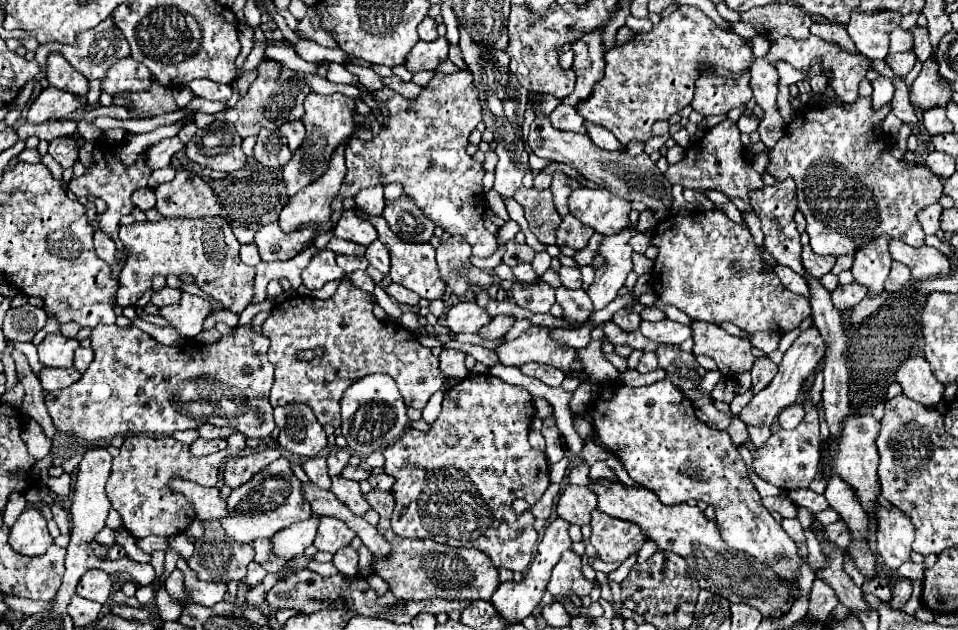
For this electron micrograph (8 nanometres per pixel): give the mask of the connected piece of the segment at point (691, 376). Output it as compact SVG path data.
M660 346L656 350L658 366L666 370L666 376L682 390L700 386L706 370L696 362L692 352L682 352L678 346Z

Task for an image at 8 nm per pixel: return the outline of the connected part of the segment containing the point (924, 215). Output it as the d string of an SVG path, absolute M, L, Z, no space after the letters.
M932 204L932 206L924 208L922 212L918 212L918 220L926 234L936 234L940 230L940 214L942 214L940 204Z

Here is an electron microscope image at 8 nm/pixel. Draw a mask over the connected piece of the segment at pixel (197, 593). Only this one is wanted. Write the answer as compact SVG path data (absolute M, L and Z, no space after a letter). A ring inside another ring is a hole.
M178 560L178 570L184 574L184 592L190 596L194 604L200 606L214 606L216 602L224 600L226 584L224 582L202 582L198 580L198 574L192 572L186 564L186 560Z

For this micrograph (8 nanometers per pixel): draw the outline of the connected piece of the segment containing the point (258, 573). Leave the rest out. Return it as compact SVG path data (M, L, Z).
M250 562L246 570L248 570L248 572L246 572L246 586L248 586L248 590L256 588L258 584L262 584L262 578L266 576L266 570L264 570L262 564L258 564L258 562Z

